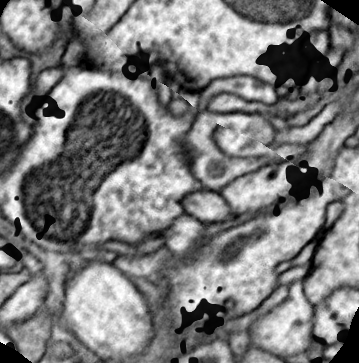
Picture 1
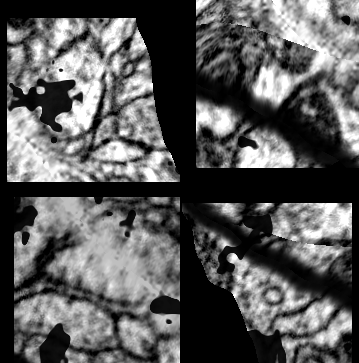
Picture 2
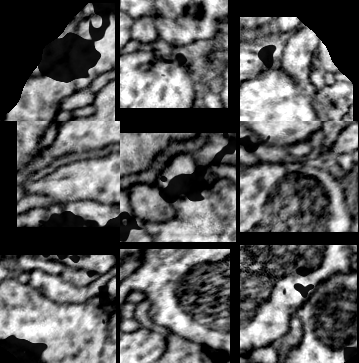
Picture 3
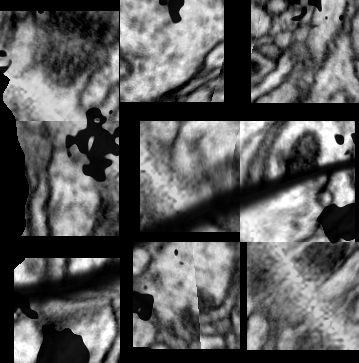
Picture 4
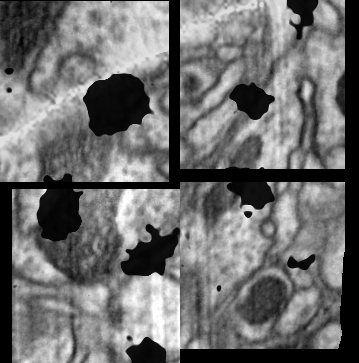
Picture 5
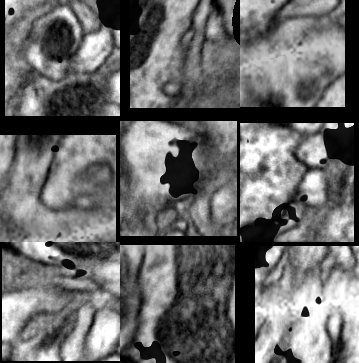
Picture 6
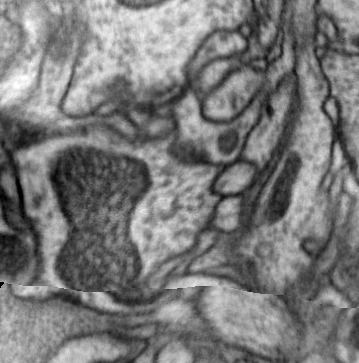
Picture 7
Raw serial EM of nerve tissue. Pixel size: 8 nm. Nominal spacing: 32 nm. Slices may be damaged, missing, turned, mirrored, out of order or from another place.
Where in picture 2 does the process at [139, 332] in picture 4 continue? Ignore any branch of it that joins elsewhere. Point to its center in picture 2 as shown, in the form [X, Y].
[118, 149]

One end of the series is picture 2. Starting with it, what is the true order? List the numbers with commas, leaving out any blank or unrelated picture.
2, 3, 1, 7, 6, 5, 4

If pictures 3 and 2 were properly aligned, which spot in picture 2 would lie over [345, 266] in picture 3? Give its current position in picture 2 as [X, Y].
[331, 78]

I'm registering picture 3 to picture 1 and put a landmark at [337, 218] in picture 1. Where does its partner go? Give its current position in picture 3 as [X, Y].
[44, 127]

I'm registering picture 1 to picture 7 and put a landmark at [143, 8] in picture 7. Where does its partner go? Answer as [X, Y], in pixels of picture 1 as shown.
[230, 8]

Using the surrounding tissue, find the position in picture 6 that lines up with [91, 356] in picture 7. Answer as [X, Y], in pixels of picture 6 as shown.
[33, 308]

